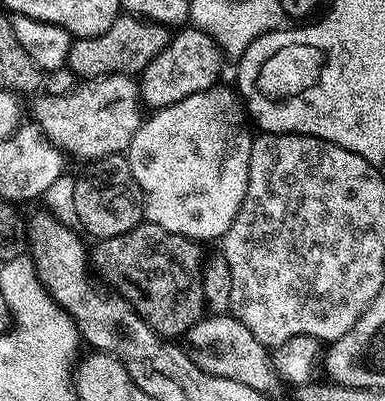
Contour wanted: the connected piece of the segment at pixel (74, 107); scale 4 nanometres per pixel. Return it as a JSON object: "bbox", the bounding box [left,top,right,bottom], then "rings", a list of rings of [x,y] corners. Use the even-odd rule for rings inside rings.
{"bbox":[34,72,142,162],"rings":[[[122,72],[113,76],[99,76],[93,80],[81,79],[66,94],[40,94],[35,100],[34,123],[44,139],[53,147],[59,148],[65,157],[77,156],[83,162],[127,153],[130,142],[142,123],[139,112],[142,102],[137,81]]]}

